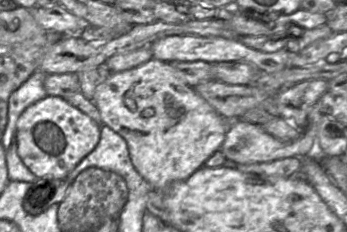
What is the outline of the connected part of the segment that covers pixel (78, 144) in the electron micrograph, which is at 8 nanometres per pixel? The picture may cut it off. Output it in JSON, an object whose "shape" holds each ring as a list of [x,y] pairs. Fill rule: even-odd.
{"shape":[[[47,95],[27,107],[17,121],[17,152],[37,178],[64,179],[92,152],[100,140],[101,125],[59,96]]]}

